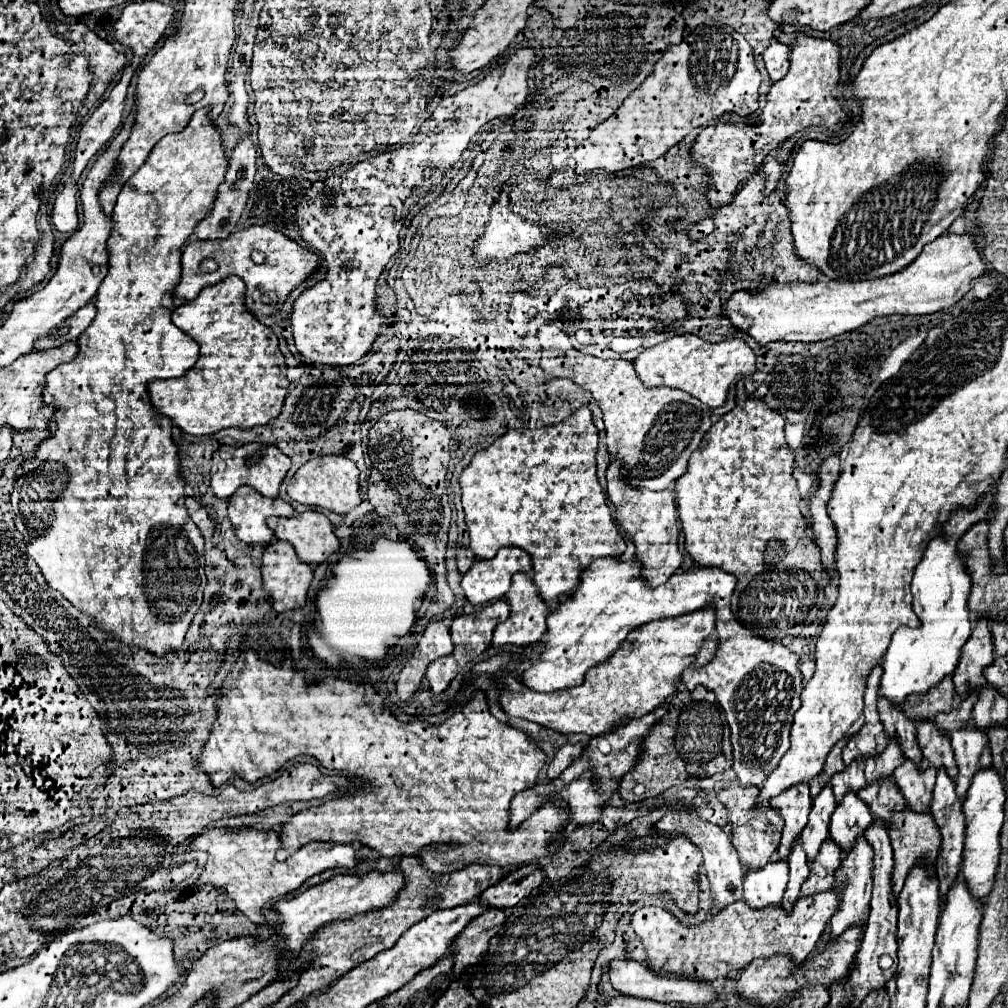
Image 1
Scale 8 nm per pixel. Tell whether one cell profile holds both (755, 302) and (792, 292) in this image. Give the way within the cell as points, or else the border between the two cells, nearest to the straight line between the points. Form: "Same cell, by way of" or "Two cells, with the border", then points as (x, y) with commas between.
Same cell, by way of (776, 309)

